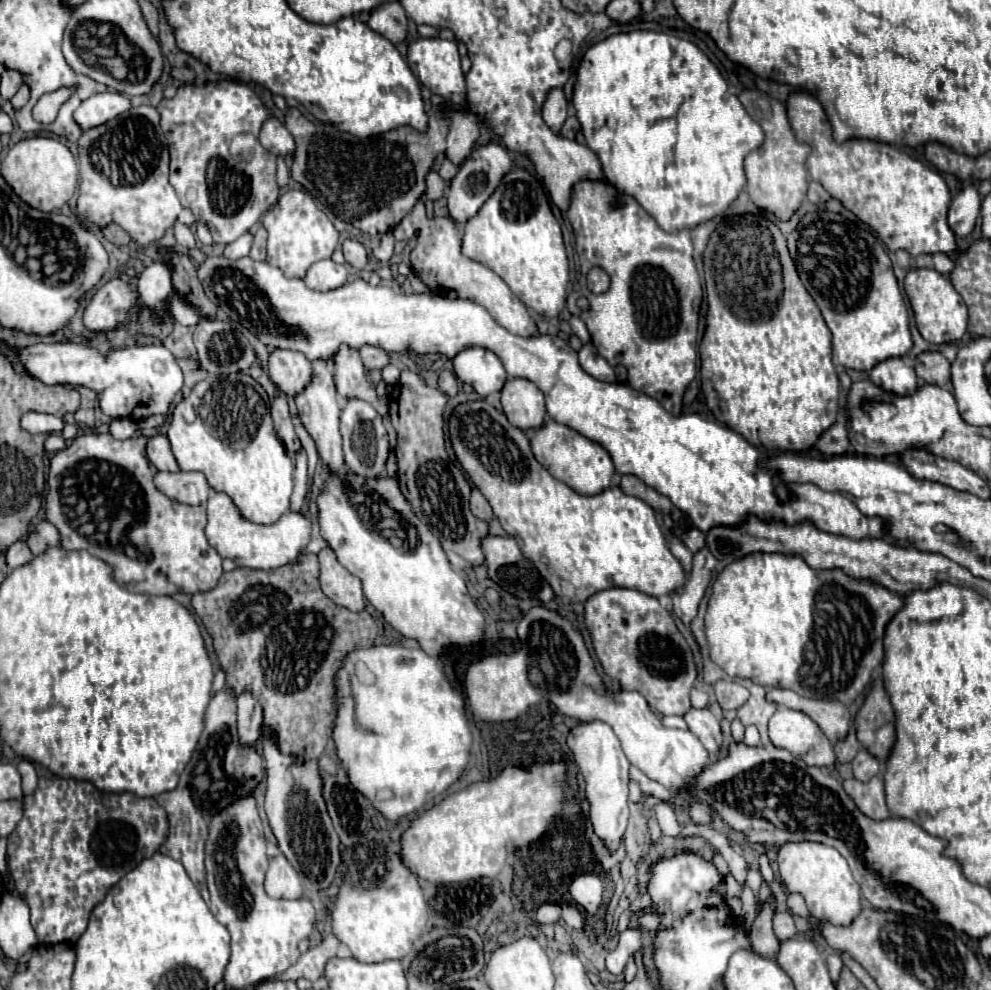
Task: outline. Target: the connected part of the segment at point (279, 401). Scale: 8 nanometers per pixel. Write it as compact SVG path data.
M282 391L276 393L276 397L272 399L272 421L274 421L274 429L280 437L280 441L286 447L286 453L290 457L296 455L296 451L302 449L300 439L294 431L294 423L292 423L292 415L290 415L290 407L288 407L288 399Z

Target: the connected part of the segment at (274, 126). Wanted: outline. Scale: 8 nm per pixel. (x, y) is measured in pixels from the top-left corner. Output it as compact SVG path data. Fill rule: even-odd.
M268 117L266 125L262 125L260 143L262 143L264 149L268 149L270 153L280 155L280 157L294 155L294 151L296 151L294 137L290 135L290 131L276 117Z

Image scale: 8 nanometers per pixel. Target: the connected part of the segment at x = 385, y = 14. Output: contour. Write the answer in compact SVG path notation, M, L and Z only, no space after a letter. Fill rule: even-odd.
M398 1L376 7L368 19L370 29L374 29L392 43L406 39L406 23L408 23L406 11L402 9L402 5L398 5Z

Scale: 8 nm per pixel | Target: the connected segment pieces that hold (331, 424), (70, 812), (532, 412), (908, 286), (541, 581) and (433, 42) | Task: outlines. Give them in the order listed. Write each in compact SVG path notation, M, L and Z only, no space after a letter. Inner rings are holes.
M316 359L310 361L312 363L312 379L310 383L304 387L304 391L300 391L294 397L296 403L296 413L304 425L304 429L312 435L312 439L316 441L318 453L324 459L324 463L332 469L332 471L340 471L344 465L344 455L342 455L342 439L340 439L340 431L338 431L338 417L340 417L340 405L336 399L336 387L334 387L334 379L332 379L332 371L326 359Z
M52 777L52 779L40 779L36 791L32 795L26 795L22 799L22 821L18 823L18 827L14 829L14 833L8 837L8 847L16 847L16 849L10 849L8 853L8 871L14 879L14 887L16 891L22 895L22 899L28 903L30 907L30 923L36 931L36 937L38 937L38 943L44 943L44 945L56 945L56 943L66 943L66 941L78 941L80 935L86 931L86 925L88 925L88 919L90 919L90 913L92 909L104 899L104 895L108 893L110 887L114 887L128 871L136 869L140 865L140 861L144 859L144 853L146 857L154 855L158 851L158 847L166 841L168 837L168 819L166 819L166 811L154 801L154 799L142 799L142 797L134 797L130 793L120 793L120 795L114 795L114 793L100 793L92 783L88 781L78 781L78 779L60 779L60 777ZM116 807L128 807L128 813L126 817L120 817L122 809L116 809Z
M522 377L508 379L502 387L502 409L518 429L538 429L544 423L544 393Z
M910 269L904 279L904 289L910 299L918 331L928 343L954 343L964 337L968 309L948 277L944 277L936 269Z
M486 535L482 539L482 551L486 557L486 569L488 569L488 577L500 585L504 591L508 591L510 595L518 597L518 599L538 599L544 605L554 597L554 591L550 589L550 585L546 583L546 579L532 567L532 563L522 557L518 543L514 537L494 537L494 535Z
M418 37L408 45L406 55L408 67L420 79L424 87L428 87L434 95L442 95L452 103L466 101L466 87L464 87L464 73L460 69L460 55L454 41L444 41L438 37Z

